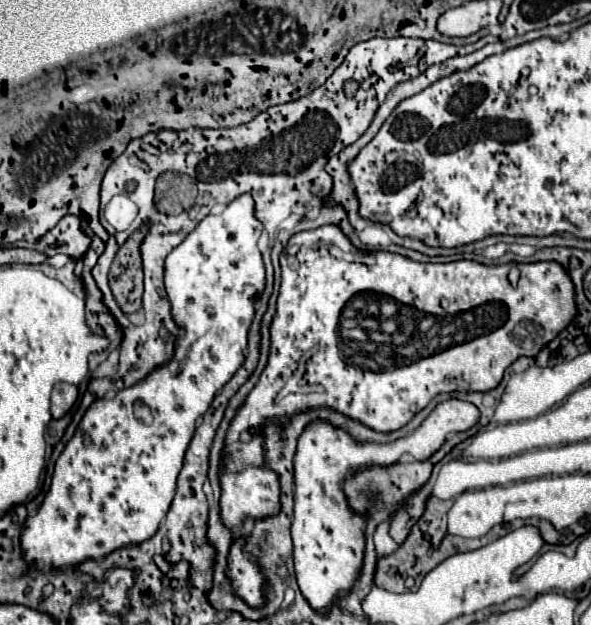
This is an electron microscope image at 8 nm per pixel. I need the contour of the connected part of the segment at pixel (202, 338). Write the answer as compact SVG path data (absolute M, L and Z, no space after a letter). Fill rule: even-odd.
M242 194L232 200L222 214L208 214L184 238L184 242L166 256L166 294L172 306L172 318L184 334L176 338L174 356L168 364L154 368L144 380L120 390L114 398L94 400L86 410L76 434L56 460L52 484L44 502L22 526L20 550L30 572L42 568L74 568L88 558L102 560L110 552L142 544L158 532L160 522L170 510L176 480L182 470L184 454L196 432L198 418L206 414L216 392L244 362L248 342L246 334L254 318L254 300L262 294L266 284L262 256L256 246L260 232L262 224L254 216L254 200L250 194ZM136 400L142 400L150 408L154 416L152 424L142 424L134 416Z

